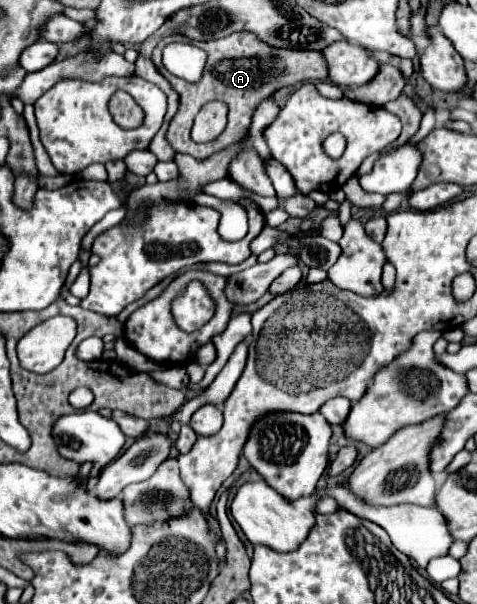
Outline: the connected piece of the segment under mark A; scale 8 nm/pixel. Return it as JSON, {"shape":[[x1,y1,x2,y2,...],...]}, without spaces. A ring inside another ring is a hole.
{"shape":[[235,32,229,34,227,38,221,40,211,40,211,42,197,42,199,48,203,48,209,58,205,64,205,72,199,84,187,84,185,80,179,80,175,76,171,76,163,64,161,64,161,52,165,48,165,44,169,42,189,42,187,36,183,34,173,34,163,38,157,48,153,50,153,64,155,68,171,82,171,86,179,92,181,96,181,104,179,104,179,112,175,114,175,118,171,120,169,132,167,132,167,140,171,142,175,152,181,154,189,154,197,160,205,160,215,152,221,152,233,144,239,144,247,138,247,130,251,126,251,118,255,108,269,96,273,96,277,90,297,84,297,82,319,82,319,80,327,80,327,62,323,52,317,50,291,50,291,48,273,48,267,42,259,40,253,32],[215,64,217,64,217,72,215,72],[209,100,223,100,229,106,229,122,227,128,211,142,207,144,197,144,191,140,189,132,193,126,193,118,199,112,199,108,209,102]]}

